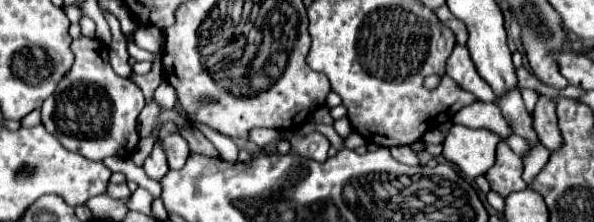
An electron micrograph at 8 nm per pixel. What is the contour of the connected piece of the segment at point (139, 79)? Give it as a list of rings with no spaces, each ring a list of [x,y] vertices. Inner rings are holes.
[[[155,63],[153,69],[151,69],[147,75],[137,75],[137,73],[133,73],[129,79],[131,79],[135,85],[141,87],[145,99],[149,101],[149,99],[153,97],[153,91],[155,91],[155,89],[159,87],[159,83],[165,79],[163,65],[161,65],[161,63]]]

